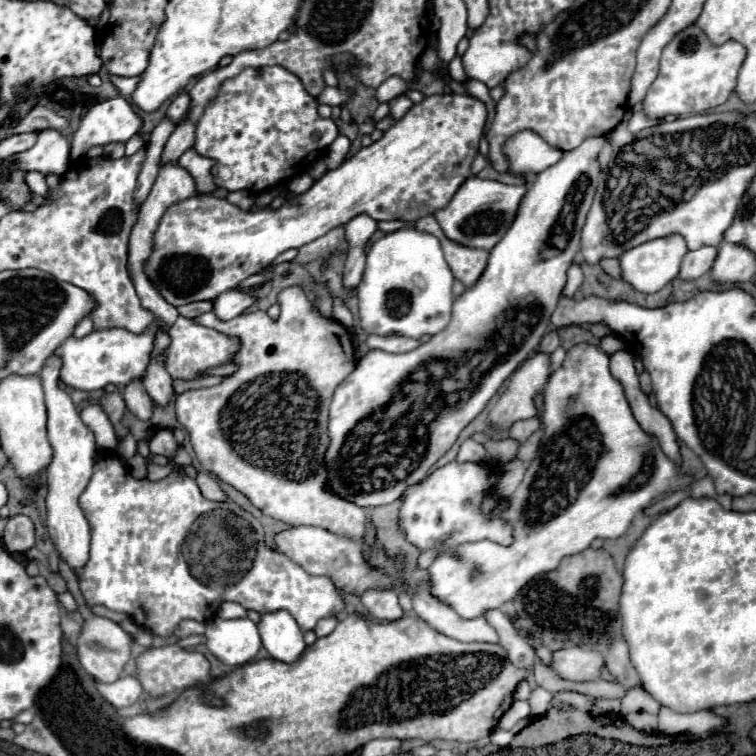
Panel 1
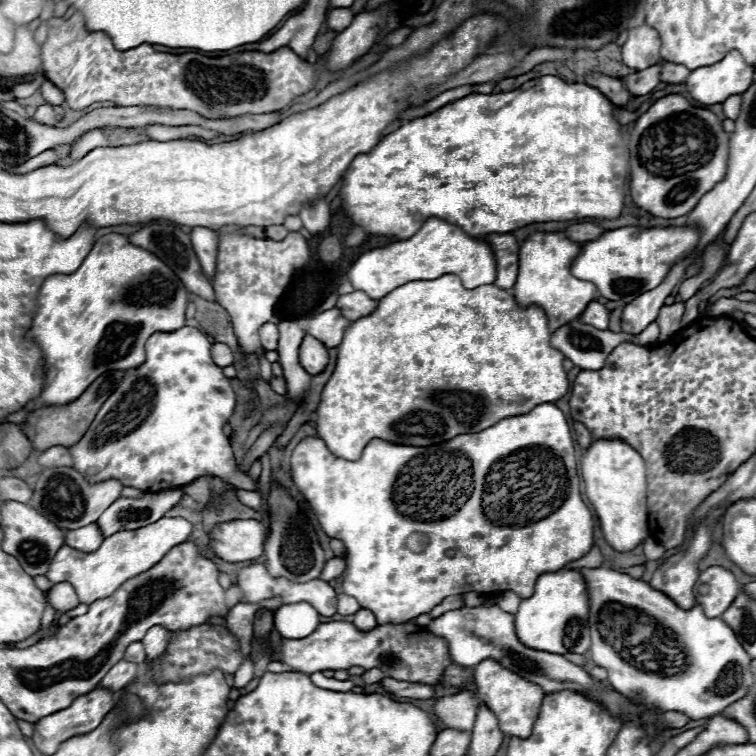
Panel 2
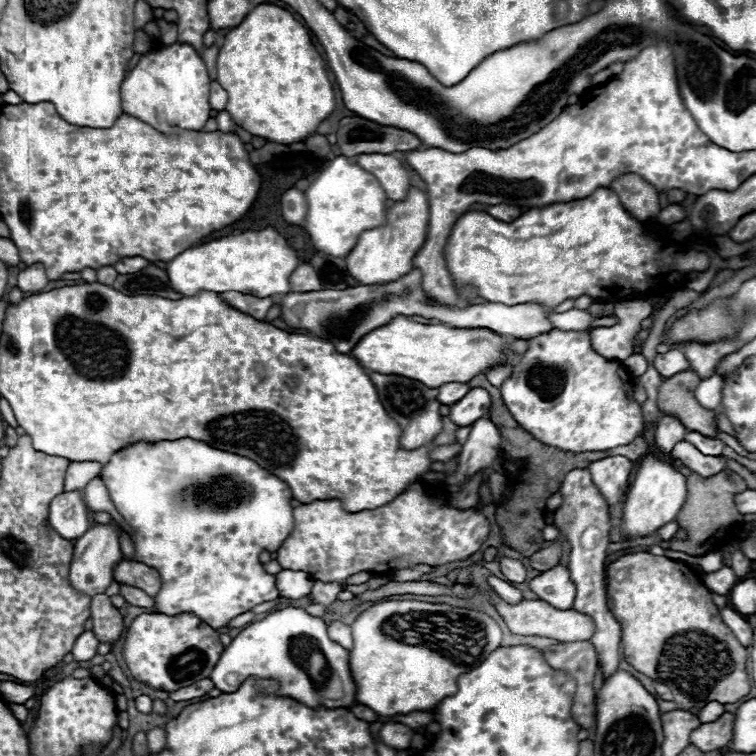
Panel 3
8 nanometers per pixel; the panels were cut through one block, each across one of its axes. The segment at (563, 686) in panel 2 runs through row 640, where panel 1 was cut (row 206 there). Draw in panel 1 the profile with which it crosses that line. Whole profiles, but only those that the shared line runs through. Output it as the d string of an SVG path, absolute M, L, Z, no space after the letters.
M470 176L460 190L454 194L450 204L434 214L444 234L464 246L470 248L482 248L492 250L494 244L506 234L510 224L516 218L518 206L526 194L528 186L508 186L496 180L482 180L476 176Z

